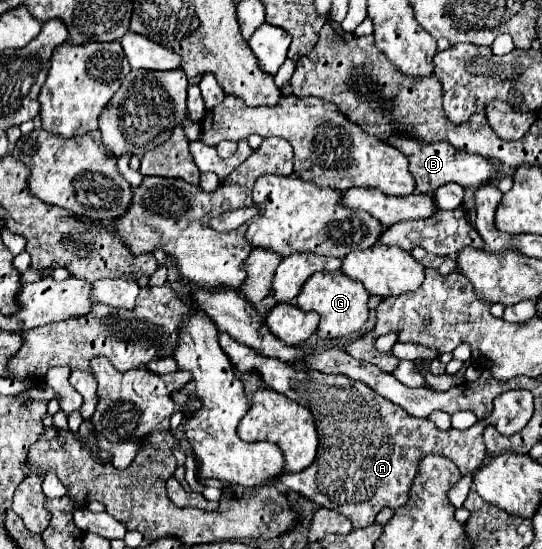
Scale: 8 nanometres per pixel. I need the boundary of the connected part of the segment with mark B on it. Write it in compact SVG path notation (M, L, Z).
M394 134L394 136L390 136L390 144L400 148L406 154L406 158L410 160L410 172L416 178L416 190L418 192L434 192L436 188L440 188L448 182L456 182L464 188L478 188L480 184L486 184L492 176L496 176L496 168L490 164L490 160L476 156L476 154L462 152L448 142L426 144L422 140L414 140L408 136L396 136Z

